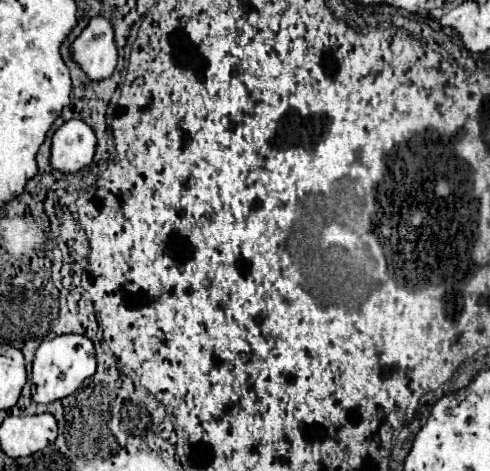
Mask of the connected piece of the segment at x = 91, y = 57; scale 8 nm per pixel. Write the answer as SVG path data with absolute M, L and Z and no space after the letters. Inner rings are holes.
M94 16L74 40L72 58L82 66L90 80L108 78L118 62L112 22L104 16Z

